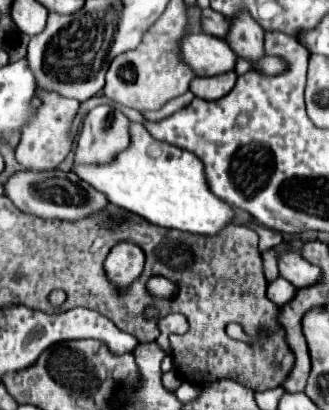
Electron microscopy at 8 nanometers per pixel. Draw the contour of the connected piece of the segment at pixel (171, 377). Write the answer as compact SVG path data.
M170 370L170 372L162 374L162 384L169 391L175 391L182 382L184 382L184 378L180 378L176 370Z

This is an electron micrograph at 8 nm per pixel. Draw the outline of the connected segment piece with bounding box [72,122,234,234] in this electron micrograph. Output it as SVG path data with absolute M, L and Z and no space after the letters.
M130 122L130 144L112 164L74 164L72 170L80 180L104 192L114 206L140 214L148 222L164 228L178 228L192 234L218 234L234 216L232 206L210 192L204 166L192 152L152 138L138 122Z

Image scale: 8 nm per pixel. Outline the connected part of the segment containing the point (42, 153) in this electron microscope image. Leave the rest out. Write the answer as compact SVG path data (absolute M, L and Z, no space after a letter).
M36 90L36 96L42 100L42 106L36 108L36 114L32 114L34 118L26 122L24 130L20 130L16 160L26 170L52 170L68 156L68 152L74 146L74 136L70 134L70 128L78 114L80 102L64 98L60 94L48 94L46 90Z

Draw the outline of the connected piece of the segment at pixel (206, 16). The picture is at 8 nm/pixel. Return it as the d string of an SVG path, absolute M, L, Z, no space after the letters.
M212 8L202 10L202 22L200 24L202 24L202 32L216 36L216 38L224 38L228 32L228 18L214 12Z

